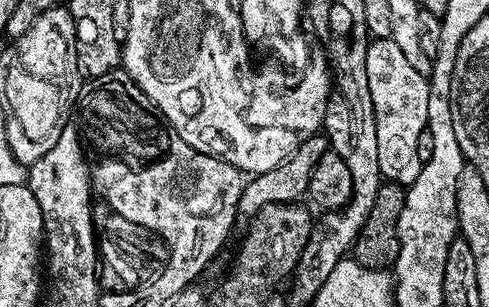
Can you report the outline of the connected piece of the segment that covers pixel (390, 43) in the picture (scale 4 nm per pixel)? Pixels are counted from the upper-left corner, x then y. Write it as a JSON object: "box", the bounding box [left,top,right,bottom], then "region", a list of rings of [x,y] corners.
{"box":[367,37,428,184],"region":[[[391,37],[373,39],[367,48],[367,70],[370,98],[374,98],[374,114],[378,126],[378,166],[381,177],[393,184],[412,184],[418,178],[422,161],[418,158],[418,134],[428,126],[428,82],[425,75],[414,70],[398,44]]]}

